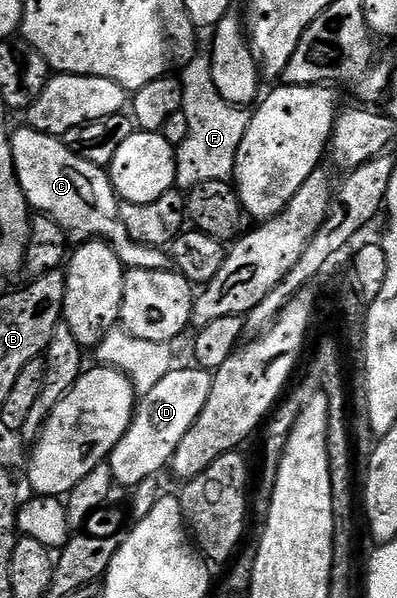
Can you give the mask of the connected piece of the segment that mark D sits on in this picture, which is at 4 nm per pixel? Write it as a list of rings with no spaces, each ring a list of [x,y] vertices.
[[[191,366],[172,368],[150,393],[139,400],[131,425],[107,460],[113,482],[119,488],[134,489],[142,481],[155,478],[163,468],[165,470],[178,445],[202,413],[212,392],[213,374],[199,366]]]

